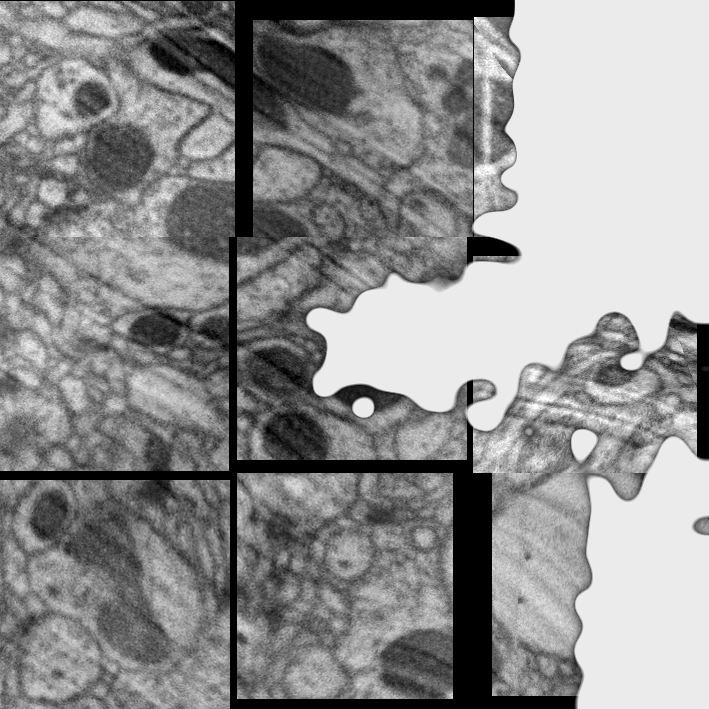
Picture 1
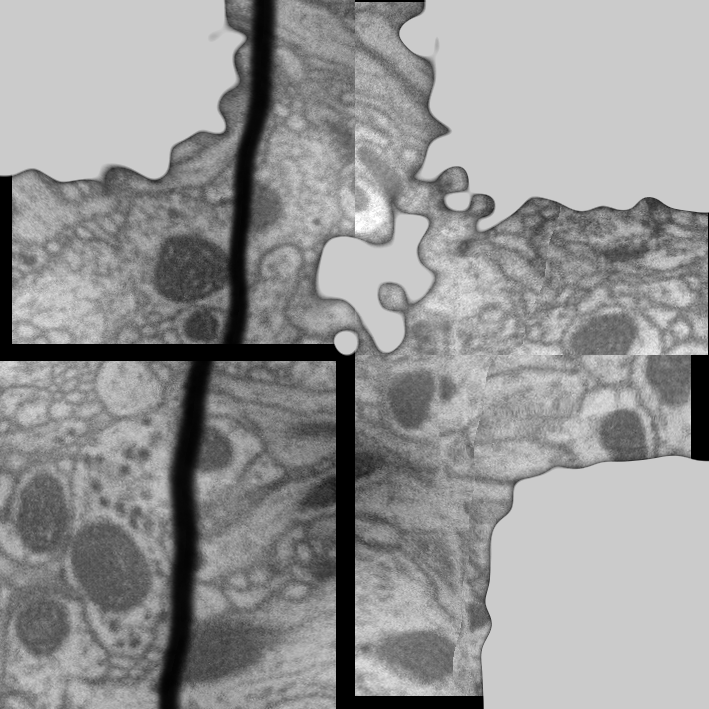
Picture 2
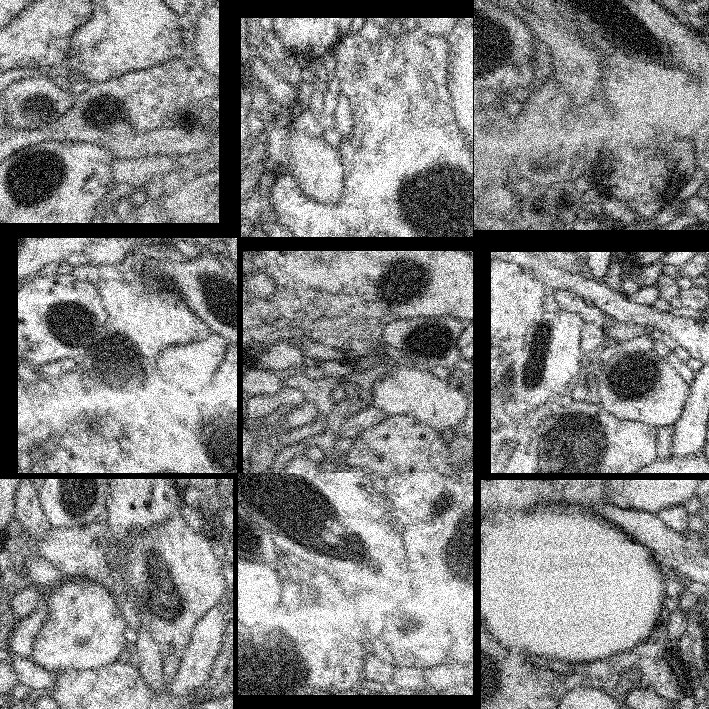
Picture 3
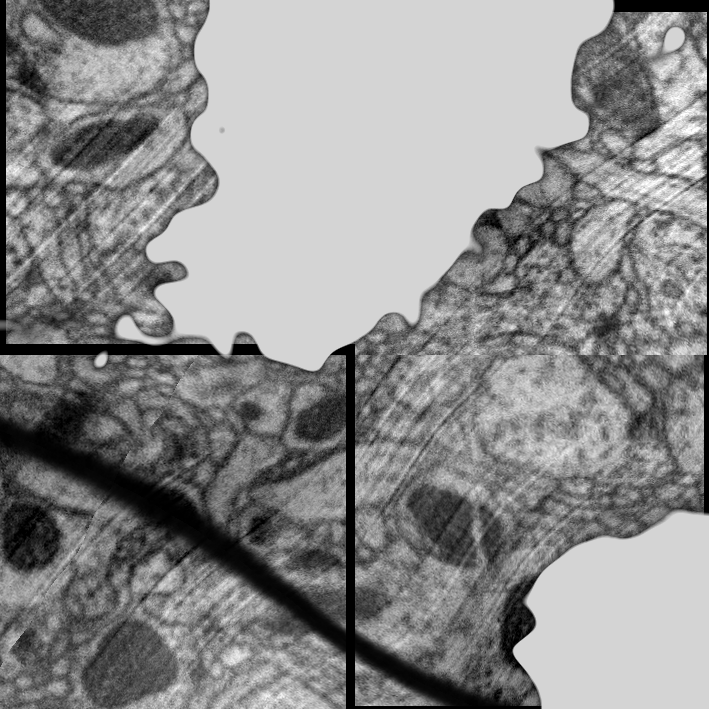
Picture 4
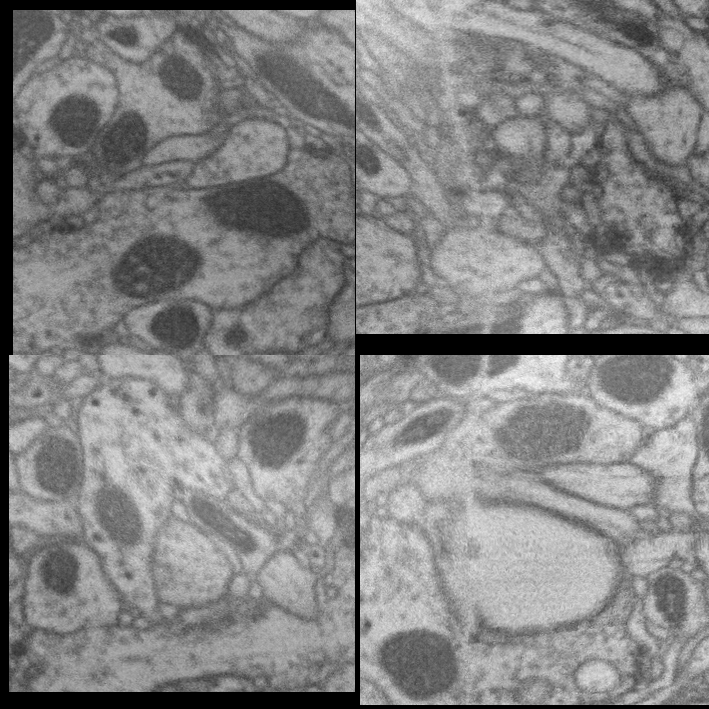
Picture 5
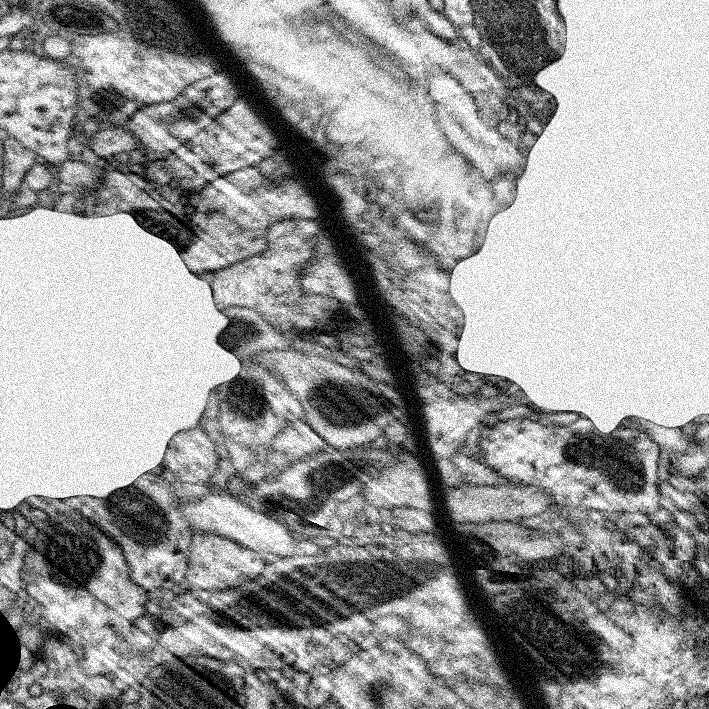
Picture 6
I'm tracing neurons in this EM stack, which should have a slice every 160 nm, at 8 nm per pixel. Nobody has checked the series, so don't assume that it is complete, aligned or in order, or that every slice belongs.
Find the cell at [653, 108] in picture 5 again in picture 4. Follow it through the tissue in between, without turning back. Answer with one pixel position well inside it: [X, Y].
[598, 236]

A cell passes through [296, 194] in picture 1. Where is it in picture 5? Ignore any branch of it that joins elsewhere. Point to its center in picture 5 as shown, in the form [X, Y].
[256, 147]

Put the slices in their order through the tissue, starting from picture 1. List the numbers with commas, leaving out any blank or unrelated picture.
1, 3, 5, 2, 6, 4

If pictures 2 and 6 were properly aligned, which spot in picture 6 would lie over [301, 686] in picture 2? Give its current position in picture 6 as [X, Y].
[394, 632]

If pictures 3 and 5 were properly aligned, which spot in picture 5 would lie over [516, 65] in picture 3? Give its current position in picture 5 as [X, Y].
[495, 75]

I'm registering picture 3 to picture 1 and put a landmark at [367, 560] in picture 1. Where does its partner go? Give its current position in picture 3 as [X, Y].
[377, 71]

